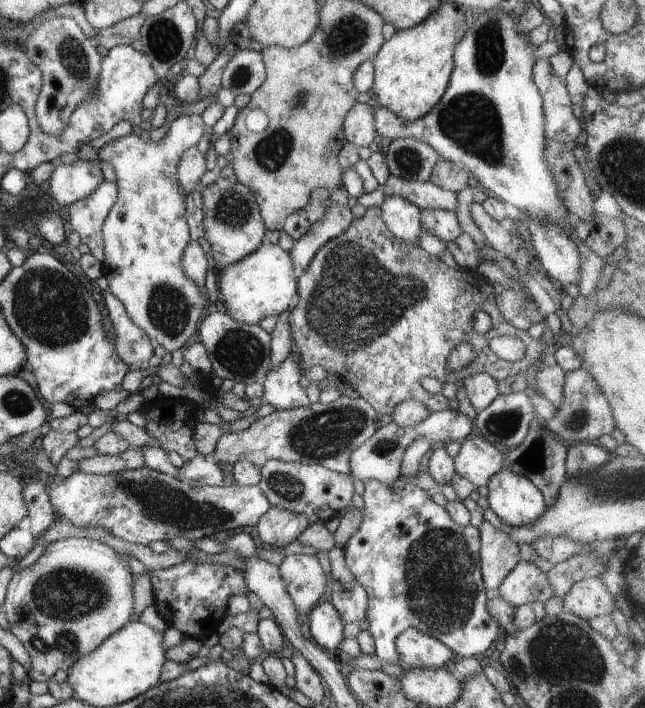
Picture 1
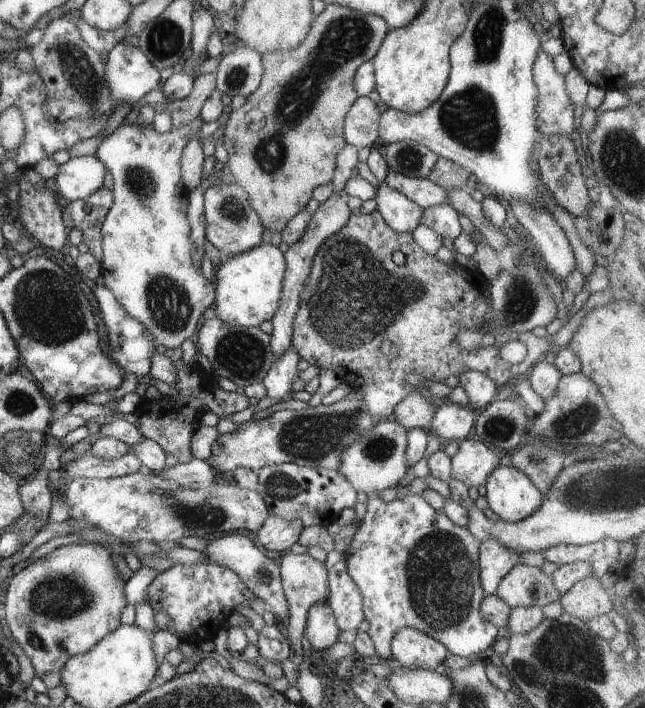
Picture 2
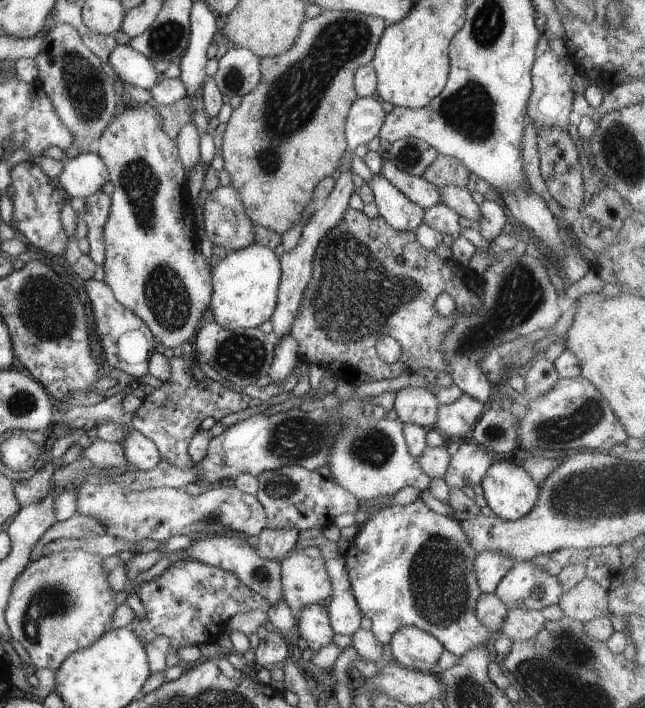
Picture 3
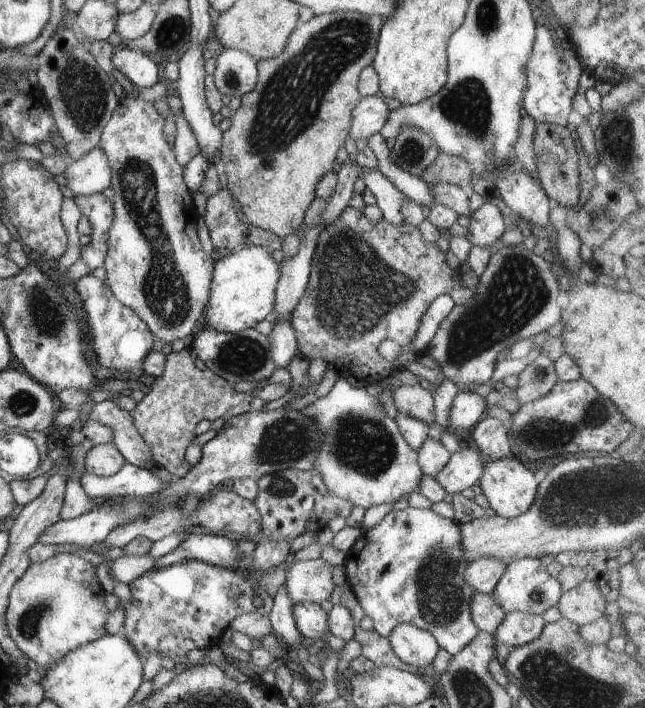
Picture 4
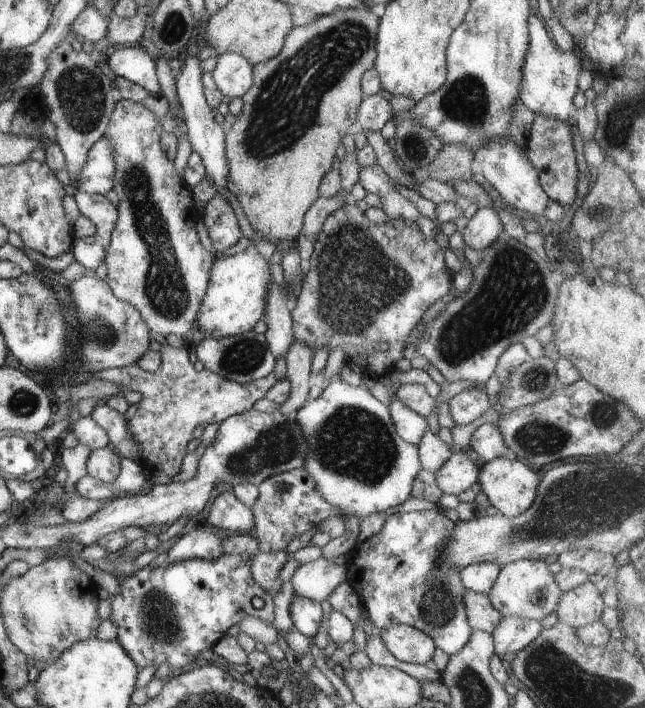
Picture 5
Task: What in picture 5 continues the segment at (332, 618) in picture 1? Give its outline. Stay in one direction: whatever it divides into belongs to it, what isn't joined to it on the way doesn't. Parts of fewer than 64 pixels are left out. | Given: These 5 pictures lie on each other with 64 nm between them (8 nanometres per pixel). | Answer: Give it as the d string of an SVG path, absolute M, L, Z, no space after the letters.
M296 594L290 604L290 616L292 624L309 640L313 640L320 630L320 626L325 624L326 619L326 614L322 611L319 602L296 596Z

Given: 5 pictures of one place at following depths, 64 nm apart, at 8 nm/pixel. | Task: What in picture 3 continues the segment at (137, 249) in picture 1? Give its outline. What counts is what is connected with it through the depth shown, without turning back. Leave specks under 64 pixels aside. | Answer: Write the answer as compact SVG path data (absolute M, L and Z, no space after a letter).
M152 101L139 103L137 106L128 105L123 112L114 116L112 122L106 126L102 136L99 138L98 145L95 149L102 160L106 162L109 172L109 178L113 191L111 192L111 209L108 222L104 226L104 242L106 244L105 261L103 270L105 272L104 282L111 288L116 300L130 308L140 320L152 331L157 341L162 342L166 348L174 348L179 344L192 339L199 329L199 321L204 316L204 312L209 308L212 296L212 265L214 262L208 262L200 250L200 239L197 236L196 226L194 223L193 212L194 206L191 204L190 197L187 194L187 180L185 170L178 154L178 142L176 139L170 140L169 136L162 129L160 114L156 110L156 104Z

